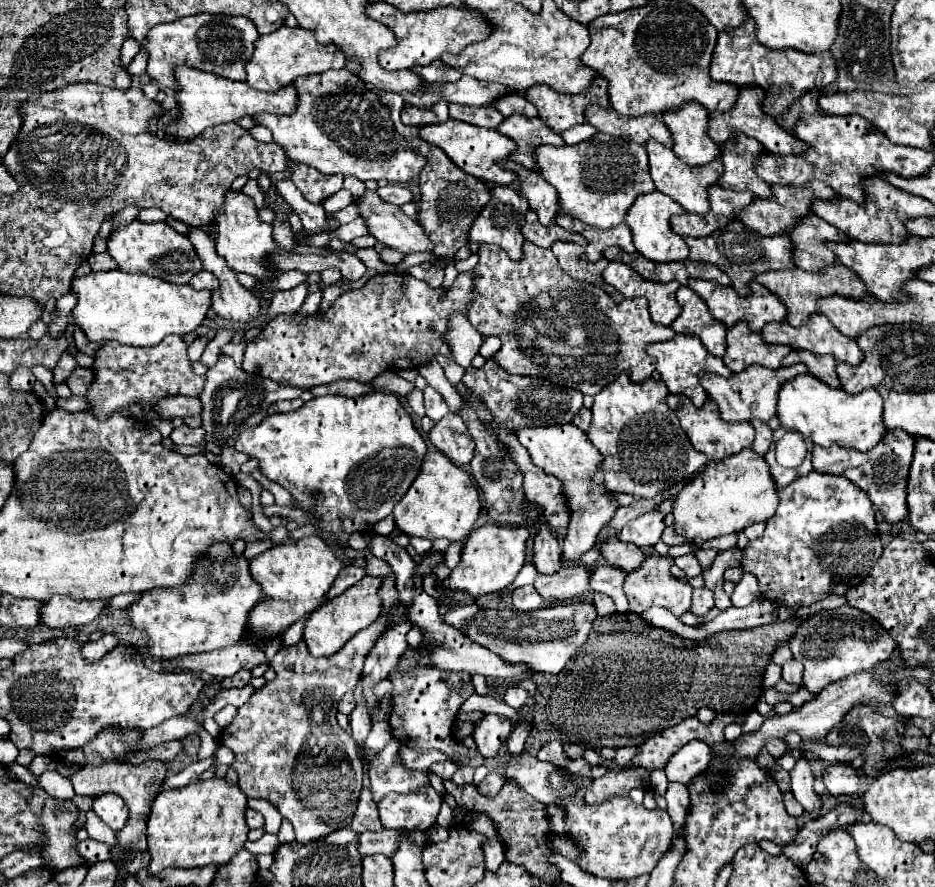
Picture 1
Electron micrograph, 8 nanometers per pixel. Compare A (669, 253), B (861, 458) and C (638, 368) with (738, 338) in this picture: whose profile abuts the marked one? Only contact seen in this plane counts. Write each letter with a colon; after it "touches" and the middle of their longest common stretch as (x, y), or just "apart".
A: apart
B: apart
C: apart

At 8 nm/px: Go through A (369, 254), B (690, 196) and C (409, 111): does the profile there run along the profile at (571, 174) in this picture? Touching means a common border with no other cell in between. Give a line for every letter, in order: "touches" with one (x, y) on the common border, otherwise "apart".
A: apart
B: touches (648, 167)
C: apart

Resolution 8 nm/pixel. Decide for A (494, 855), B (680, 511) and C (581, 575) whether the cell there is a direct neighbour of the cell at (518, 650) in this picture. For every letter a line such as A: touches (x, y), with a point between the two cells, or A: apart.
A: apart
B: apart
C: touches (563, 601)

